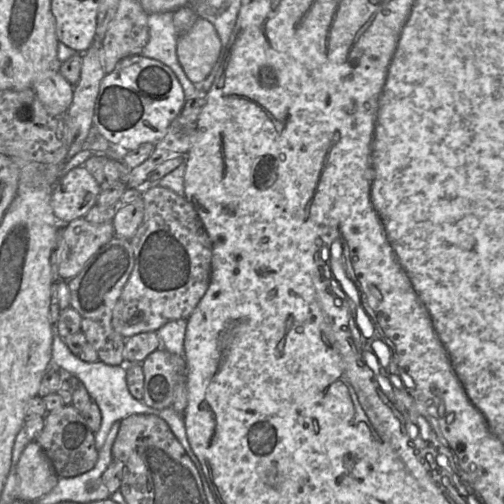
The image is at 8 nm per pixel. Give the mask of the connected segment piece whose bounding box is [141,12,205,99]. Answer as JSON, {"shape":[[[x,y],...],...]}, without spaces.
{"shape":[[[173,12],[153,13],[147,15],[147,24],[149,27],[149,39],[146,46],[143,48],[141,55],[147,58],[152,58],[167,65],[178,78],[186,99],[196,97],[205,91],[200,91],[197,86],[192,83],[185,75],[176,54],[179,35],[173,23]]]}

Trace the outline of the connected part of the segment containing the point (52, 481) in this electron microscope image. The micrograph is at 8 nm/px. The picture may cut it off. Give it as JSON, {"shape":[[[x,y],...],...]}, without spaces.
{"shape":[[[31,441],[17,463],[18,499],[33,502],[48,494],[57,484],[59,476],[41,446]]]}

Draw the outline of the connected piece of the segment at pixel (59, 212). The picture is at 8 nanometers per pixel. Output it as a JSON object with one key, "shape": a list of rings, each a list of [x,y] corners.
{"shape":[[[82,166],[63,174],[53,186],[51,208],[60,223],[84,217],[96,205],[102,191],[93,176]]]}

